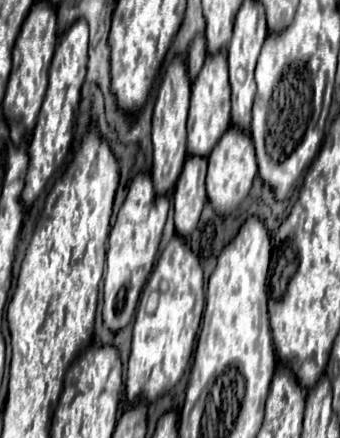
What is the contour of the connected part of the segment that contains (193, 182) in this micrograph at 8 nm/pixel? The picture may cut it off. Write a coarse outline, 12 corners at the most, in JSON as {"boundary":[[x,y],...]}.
{"boundary":[[189,156],[173,190],[175,232],[187,238],[207,200],[207,158]]}

